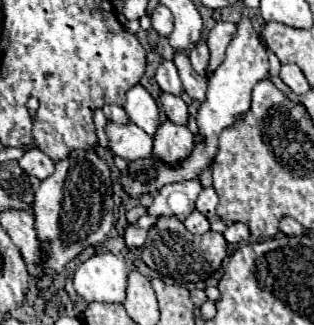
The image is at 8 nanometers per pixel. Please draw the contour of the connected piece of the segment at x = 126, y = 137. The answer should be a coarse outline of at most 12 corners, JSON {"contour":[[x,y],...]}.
{"contour":[[106,121],[114,155],[150,157],[152,137],[138,125]]}

